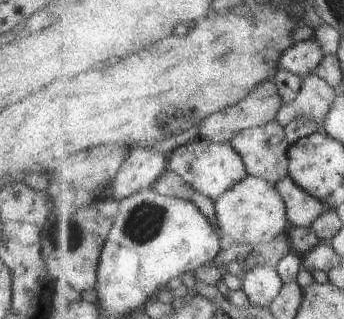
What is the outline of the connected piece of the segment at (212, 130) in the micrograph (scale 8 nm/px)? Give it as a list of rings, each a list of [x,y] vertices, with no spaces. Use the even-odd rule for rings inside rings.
[[[274,81],[262,82],[244,101],[225,111],[210,115],[206,120],[203,120],[200,126],[202,130],[200,130],[199,137],[217,143],[230,143],[232,137],[235,137],[236,134],[243,130],[256,126],[266,126],[268,123],[276,121],[284,105],[285,102],[277,83]]]

